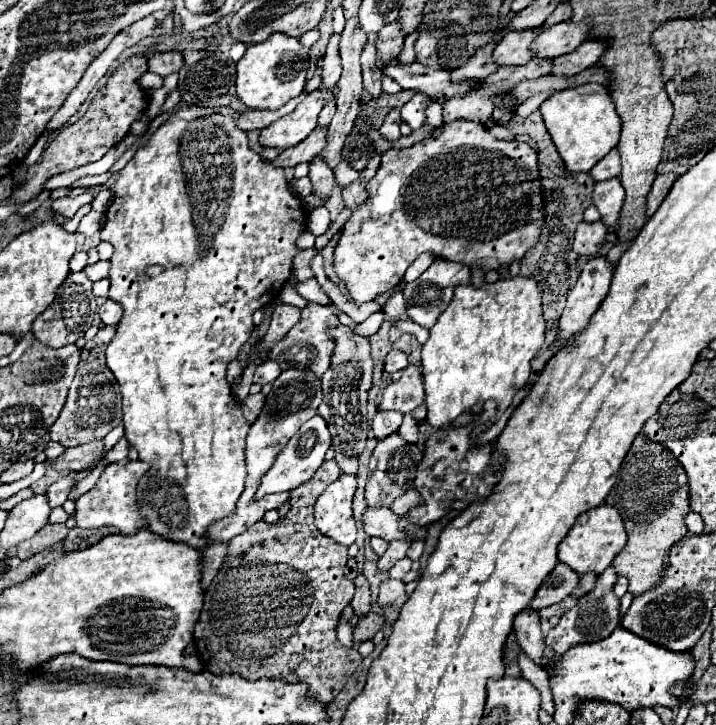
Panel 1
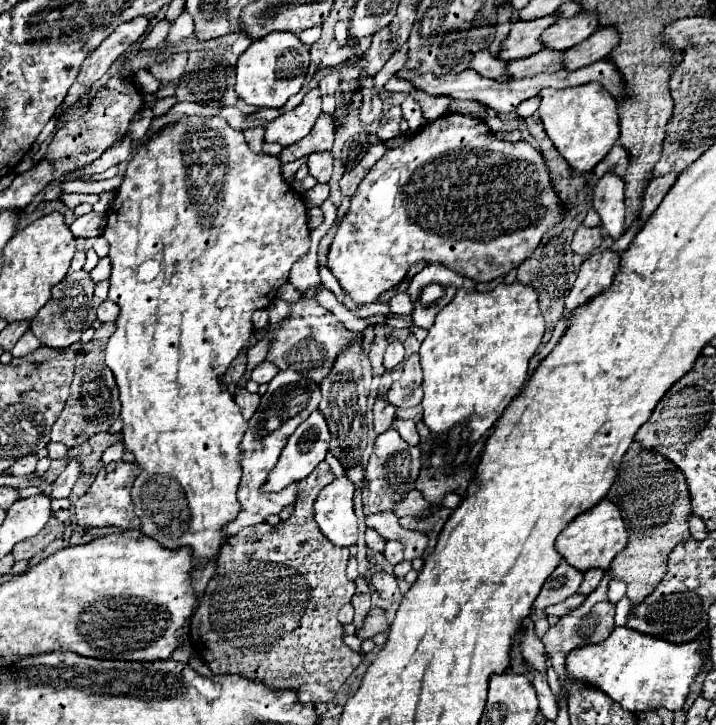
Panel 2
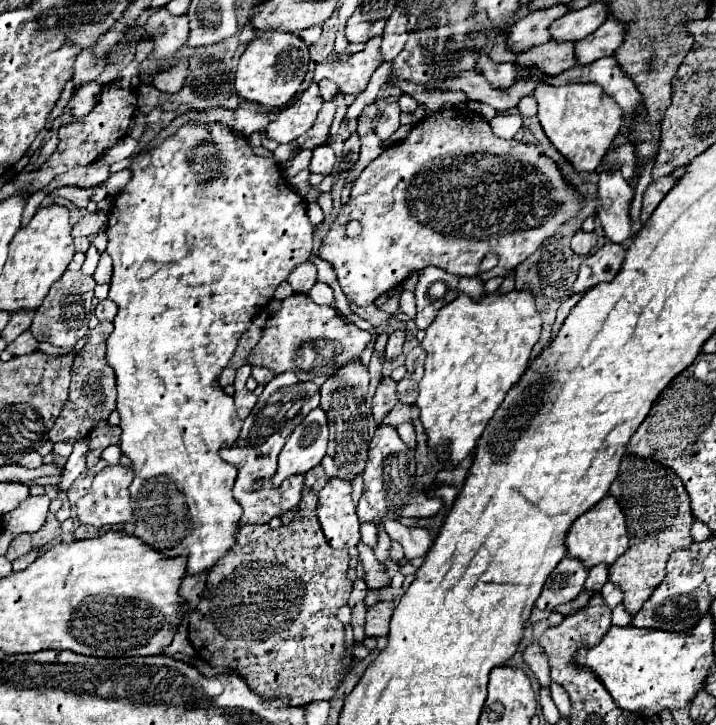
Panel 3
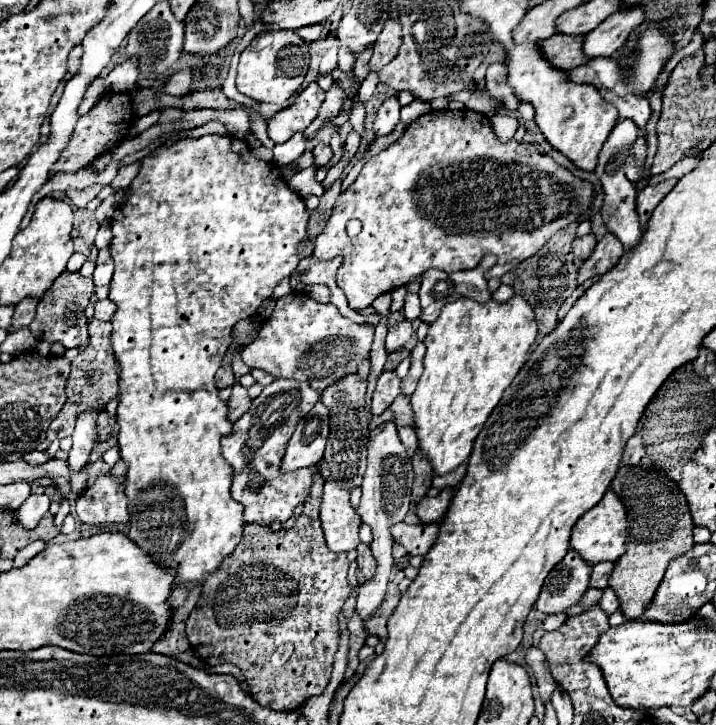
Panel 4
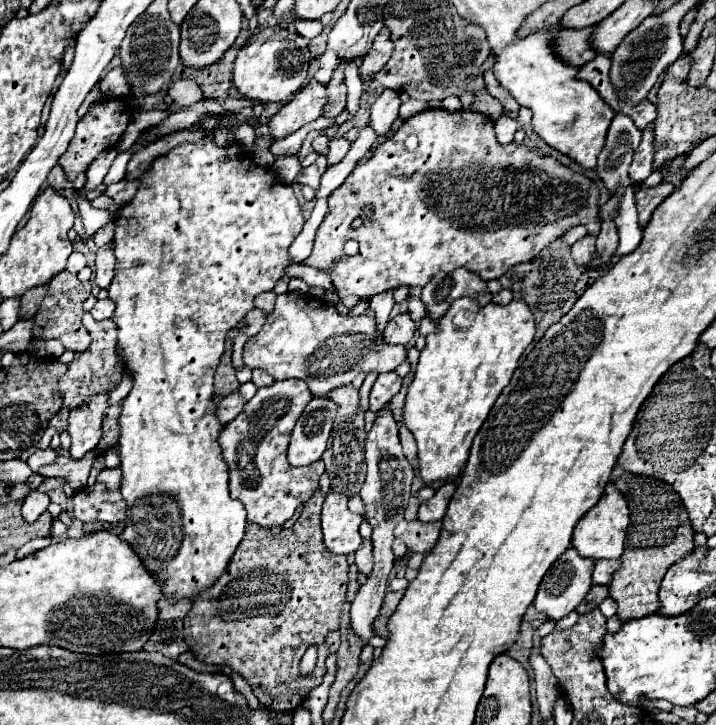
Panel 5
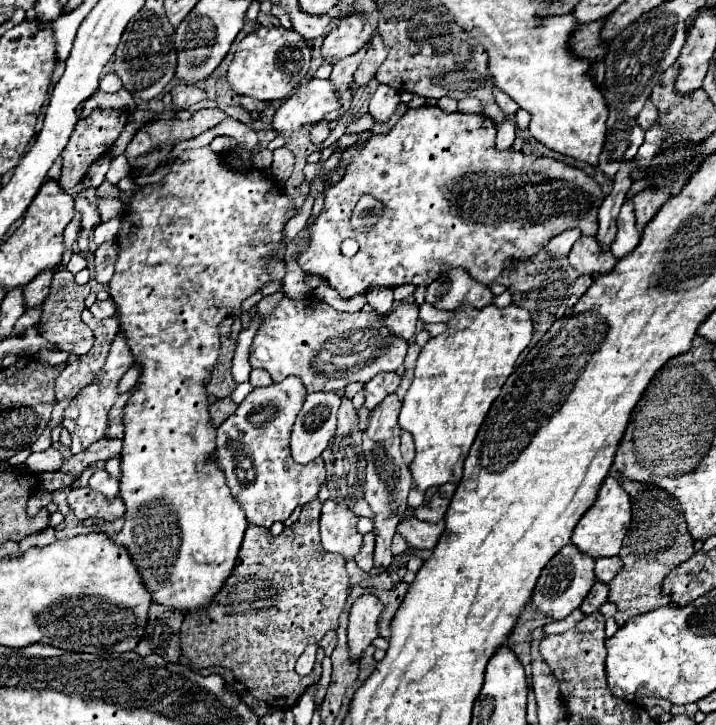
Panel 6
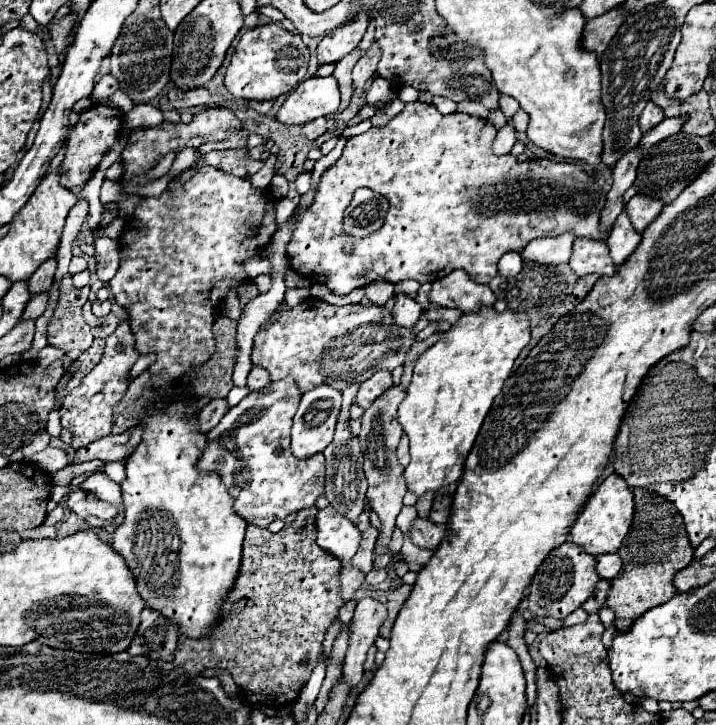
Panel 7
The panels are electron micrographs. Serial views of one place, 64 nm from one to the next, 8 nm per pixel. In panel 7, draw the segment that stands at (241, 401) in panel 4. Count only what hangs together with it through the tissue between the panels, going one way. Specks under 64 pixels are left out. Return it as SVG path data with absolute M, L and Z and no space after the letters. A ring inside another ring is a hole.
M216 398L212 402L208 402L196 416L196 424L198 424L198 432L206 434L208 430L212 430L220 420L222 416L228 412L228 404L224 398Z

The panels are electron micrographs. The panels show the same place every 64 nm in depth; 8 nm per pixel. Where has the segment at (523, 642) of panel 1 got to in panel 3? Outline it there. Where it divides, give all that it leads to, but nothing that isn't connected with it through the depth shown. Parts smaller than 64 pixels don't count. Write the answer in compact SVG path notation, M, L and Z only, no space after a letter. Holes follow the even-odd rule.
M530 644L524 650L524 662L530 666L530 670L534 672L534 676L538 678L542 688L550 688L552 678L550 678L550 668L548 668L548 660L544 650L538 644Z

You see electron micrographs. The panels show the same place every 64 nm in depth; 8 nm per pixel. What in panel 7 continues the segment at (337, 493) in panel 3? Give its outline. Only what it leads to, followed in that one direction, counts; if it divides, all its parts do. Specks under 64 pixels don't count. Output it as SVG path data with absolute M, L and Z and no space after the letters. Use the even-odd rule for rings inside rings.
M332 506L318 512L316 532L318 546L330 552L334 558L338 558L342 564L350 562L350 558L358 550L360 544L358 528L344 516L340 516L340 512L336 512Z

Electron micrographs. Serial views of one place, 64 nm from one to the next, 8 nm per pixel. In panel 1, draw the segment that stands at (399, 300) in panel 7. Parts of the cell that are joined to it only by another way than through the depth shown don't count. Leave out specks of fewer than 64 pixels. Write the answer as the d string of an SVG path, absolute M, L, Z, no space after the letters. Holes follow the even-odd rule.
M392 348L392 350L388 352L388 356L386 356L384 370L386 370L388 374L392 374L392 372L396 372L396 370L402 370L402 368L406 368L406 366L408 366L406 354L404 354L402 350L398 350L398 348Z

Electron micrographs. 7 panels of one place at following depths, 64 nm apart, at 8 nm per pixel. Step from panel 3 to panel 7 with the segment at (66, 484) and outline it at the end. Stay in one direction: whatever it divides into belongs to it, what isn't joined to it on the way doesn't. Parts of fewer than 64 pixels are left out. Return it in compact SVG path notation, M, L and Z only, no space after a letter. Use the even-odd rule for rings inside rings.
M124 320L118 324L118 328L106 338L106 348L100 358L100 362L82 378L80 386L72 388L68 396L64 398L60 406L60 422L62 428L72 432L72 448L78 450L82 446L88 446L90 442L106 436L112 432L114 426L114 406L124 398L128 384L130 384L130 368L140 358L140 352L136 350L134 334L130 328L130 320ZM122 344L124 350L118 352L116 346Z

